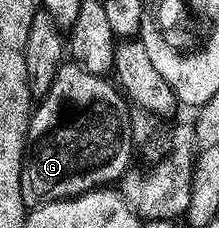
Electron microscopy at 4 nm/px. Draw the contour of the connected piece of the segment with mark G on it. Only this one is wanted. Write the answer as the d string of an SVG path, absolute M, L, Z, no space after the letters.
M73 62L63 63L52 78L52 86L37 101L38 109L29 113L26 125L26 151L22 154L22 166L17 169L16 182L27 209L39 208L57 200L71 200L85 192L105 189L118 180L130 164L132 136L128 131L128 116L122 113L123 97L119 91L101 76L92 74Z

